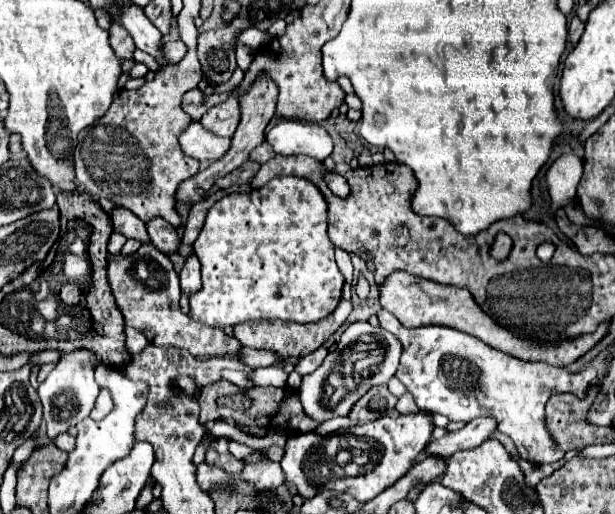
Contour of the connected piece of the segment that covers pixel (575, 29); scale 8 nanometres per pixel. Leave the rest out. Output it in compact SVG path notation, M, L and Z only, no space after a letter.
M574 16L574 18L570 20L570 28L568 28L568 34L570 34L570 42L572 42L572 44L576 44L576 42L580 40L582 32L584 32L584 22L582 22L578 16Z

